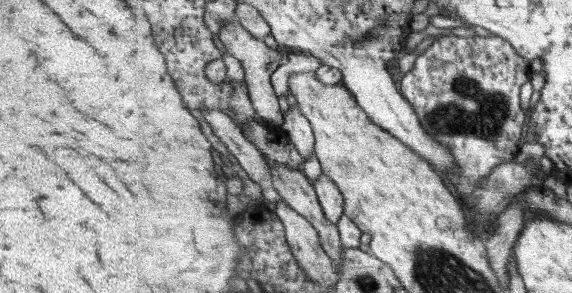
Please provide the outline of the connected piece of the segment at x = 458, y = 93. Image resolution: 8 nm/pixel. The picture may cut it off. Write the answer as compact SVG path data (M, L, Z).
M491 33L487 37L477 34L469 37L442 36L417 57L413 68L402 77L400 90L419 113L422 127L428 135L446 145L459 162L459 169L445 169L444 174L462 199L480 195L483 182L493 169L514 161L520 151L524 127L527 127L520 91L531 74L530 60L522 57L509 41Z

